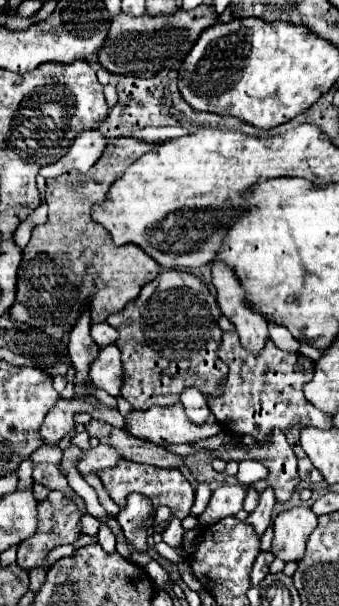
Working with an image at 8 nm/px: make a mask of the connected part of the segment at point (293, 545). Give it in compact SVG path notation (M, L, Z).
M295 506L277 514L273 520L275 538L273 538L273 554L285 562L301 560L305 552L305 544L309 534L315 530L317 516L307 506Z

